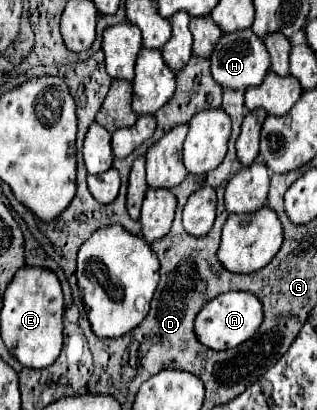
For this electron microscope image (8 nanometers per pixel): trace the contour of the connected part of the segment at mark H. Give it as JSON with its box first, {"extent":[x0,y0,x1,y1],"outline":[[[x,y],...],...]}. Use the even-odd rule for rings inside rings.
{"extent":[210,28,270,90],"outline":[[[250,28],[232,32],[232,34],[224,34],[220,38],[220,42],[216,44],[210,62],[212,62],[214,80],[222,88],[232,88],[232,90],[246,90],[250,86],[258,86],[270,70],[268,50],[266,50],[262,38],[258,38]]]}

